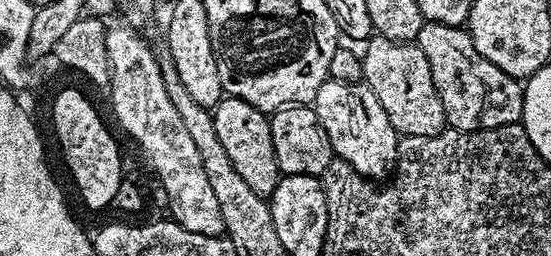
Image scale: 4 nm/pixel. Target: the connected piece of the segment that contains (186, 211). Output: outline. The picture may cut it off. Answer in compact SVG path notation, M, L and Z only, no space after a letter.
M107 28L105 35L110 64L108 92L114 117L126 128L127 135L146 152L155 175L162 180L162 189L170 204L169 216L180 227L196 235L223 236L220 203L216 203L212 183L208 183L208 175L204 175L200 151L196 151L188 127L184 127L184 119L180 119L176 107L172 107L172 99L168 99L155 50L150 50L145 39L130 29Z

